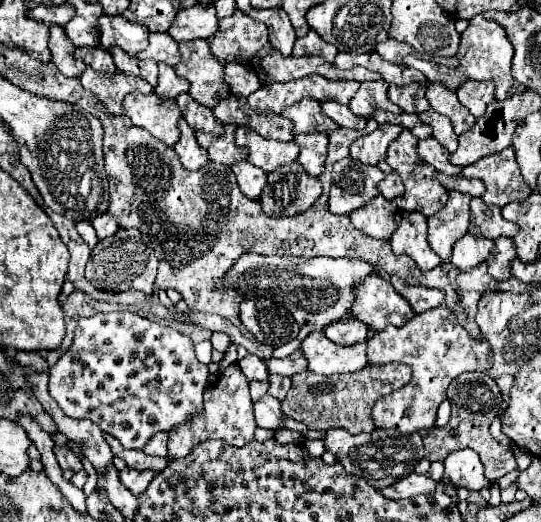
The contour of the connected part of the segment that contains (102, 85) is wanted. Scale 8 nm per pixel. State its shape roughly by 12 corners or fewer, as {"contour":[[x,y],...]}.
{"contour":[[87,68],[79,80],[115,116],[123,98],[139,90],[153,92],[149,82],[123,72],[99,74]]}

